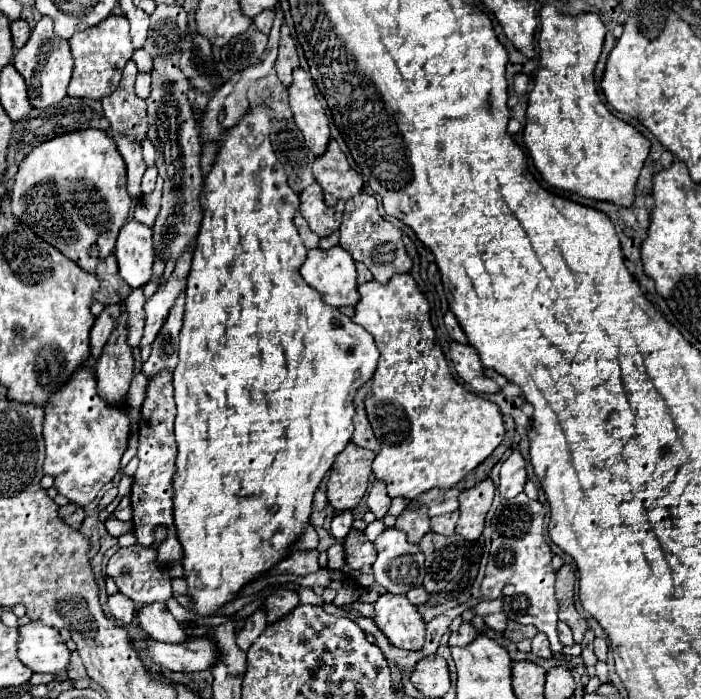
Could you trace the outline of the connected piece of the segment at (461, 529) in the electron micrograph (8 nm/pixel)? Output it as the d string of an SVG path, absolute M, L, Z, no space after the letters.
M490 478L460 492L460 518L456 532L466 540L478 540L484 528L486 512L494 498L494 484Z

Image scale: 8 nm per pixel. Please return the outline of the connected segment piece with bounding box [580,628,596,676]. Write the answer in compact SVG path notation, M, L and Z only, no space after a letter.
M588 628L586 634L584 634L584 640L580 642L580 646L582 646L582 654L580 656L582 656L584 666L586 666L586 670L588 670L590 676L594 674L594 664L596 664L596 656L592 652L592 640L594 640L594 632Z

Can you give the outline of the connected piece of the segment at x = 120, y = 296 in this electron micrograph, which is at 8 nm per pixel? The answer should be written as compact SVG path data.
M108 256L96 266L96 276L100 282L100 290L94 294L94 300L98 300L104 306L120 304L132 292L132 288L124 282L124 278L120 278L114 256Z

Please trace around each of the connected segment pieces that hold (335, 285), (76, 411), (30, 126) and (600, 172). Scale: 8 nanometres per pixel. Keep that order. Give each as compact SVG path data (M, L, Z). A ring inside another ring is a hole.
M342 246L328 250L308 250L300 274L318 290L322 300L332 306L354 306L360 296L356 292L356 266L352 256Z
M94 360L78 370L70 382L44 406L44 440L46 460L44 474L54 474L54 488L78 506L90 504L100 488L110 482L120 466L120 458L128 444L126 406L112 406L98 398Z
M66 96L62 102L58 102L56 106L44 108L44 110L32 110L26 118L22 118L20 122L14 124L14 132L10 138L10 148L8 148L8 180L14 178L14 174L18 172L18 164L20 160L36 146L42 144L44 140L50 140L54 136L66 134L66 132L74 132L74 130L86 130L86 128L96 128L96 130L104 130L108 132L108 120L102 114L102 106L100 100L88 100L88 98L70 98Z
M550 4L540 8L540 22L540 68L532 76L534 86L528 96L524 126L524 142L532 160L554 188L630 206L638 174L650 152L650 140L632 124L616 118L596 92L594 66L602 52L606 28L592 12L566 16Z

